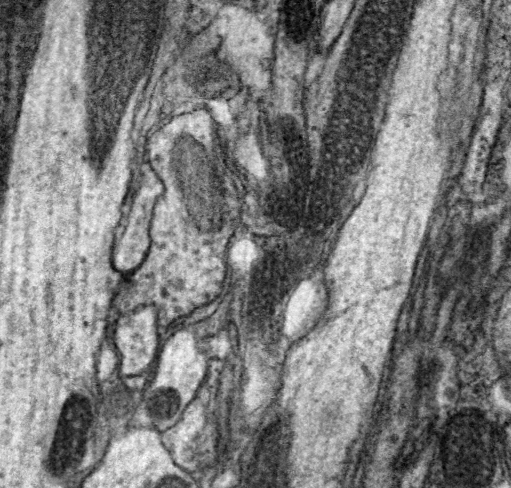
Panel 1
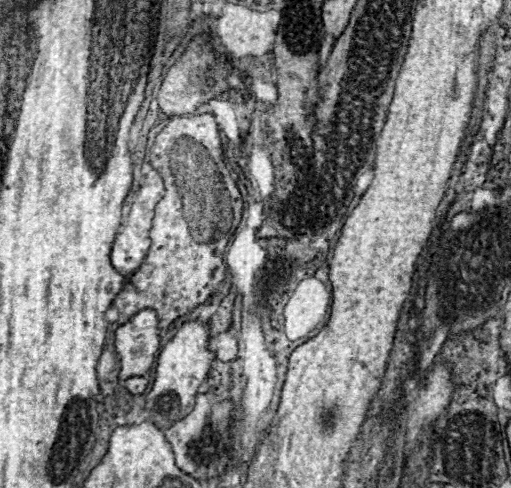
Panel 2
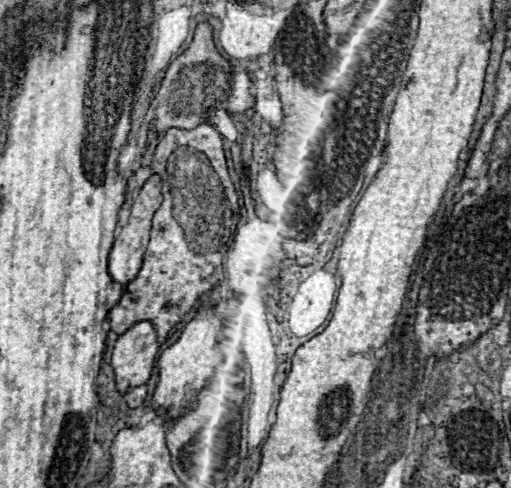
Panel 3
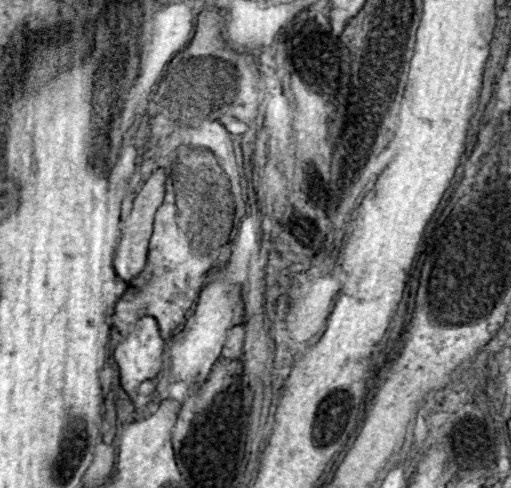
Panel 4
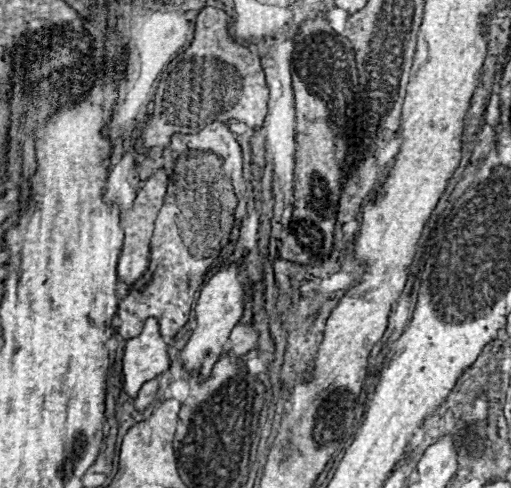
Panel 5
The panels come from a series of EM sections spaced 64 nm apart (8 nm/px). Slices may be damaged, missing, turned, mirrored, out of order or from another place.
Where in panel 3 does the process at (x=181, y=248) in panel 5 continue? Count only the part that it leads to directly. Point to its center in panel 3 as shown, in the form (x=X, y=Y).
(x=170, y=283)

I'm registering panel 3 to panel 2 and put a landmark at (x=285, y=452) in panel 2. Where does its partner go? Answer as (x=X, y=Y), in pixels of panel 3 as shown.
(x=288, y=446)

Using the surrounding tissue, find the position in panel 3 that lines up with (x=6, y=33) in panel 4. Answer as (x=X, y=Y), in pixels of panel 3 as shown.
(x=3, y=39)

